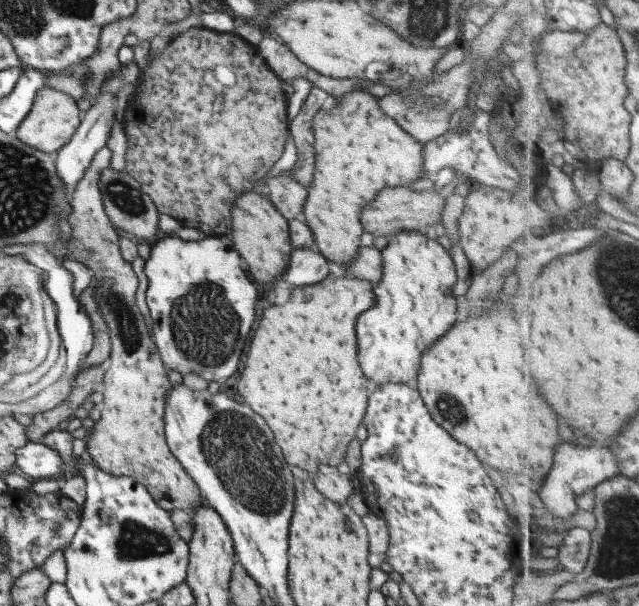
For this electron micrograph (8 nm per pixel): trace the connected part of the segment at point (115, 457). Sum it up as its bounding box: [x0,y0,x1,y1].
[61,146,202,513]

